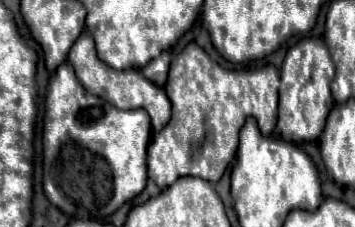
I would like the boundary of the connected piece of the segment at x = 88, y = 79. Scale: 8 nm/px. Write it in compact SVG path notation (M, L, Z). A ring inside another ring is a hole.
M84 32L74 42L74 48L70 50L68 62L74 66L78 80L82 82L82 86L90 94L100 96L102 100L106 100L106 102L110 102L110 104L114 104L116 108L122 108L122 110L130 110L130 108L144 108L144 110L148 110L148 114L152 118L152 128L156 132L160 132L168 124L168 120L170 120L170 106L172 104L170 104L170 100L166 96L166 90L156 86L154 82L146 80L140 70L114 70L108 64L104 64L102 60L98 60L94 38L88 32Z

